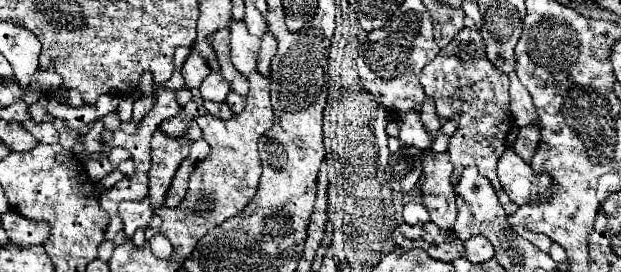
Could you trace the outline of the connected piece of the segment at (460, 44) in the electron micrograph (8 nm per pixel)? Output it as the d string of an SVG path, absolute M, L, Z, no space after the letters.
M463 27L453 43L441 49L439 55L421 71L421 85L425 95L435 101L437 115L443 119L455 119L459 123L459 129L451 135L447 149L451 163L455 165L453 181L457 181L465 165L477 165L479 173L491 181L505 213L513 215L519 207L505 195L497 179L497 159L505 149L505 137L511 129L509 77L487 61L485 45L477 29Z

